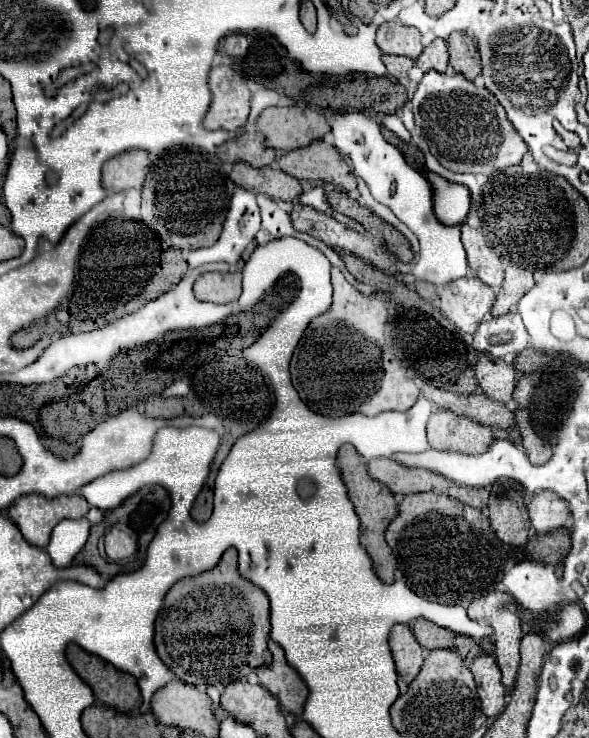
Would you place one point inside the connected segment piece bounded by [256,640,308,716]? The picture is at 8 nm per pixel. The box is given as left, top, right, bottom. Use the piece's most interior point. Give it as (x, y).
(284, 683)

